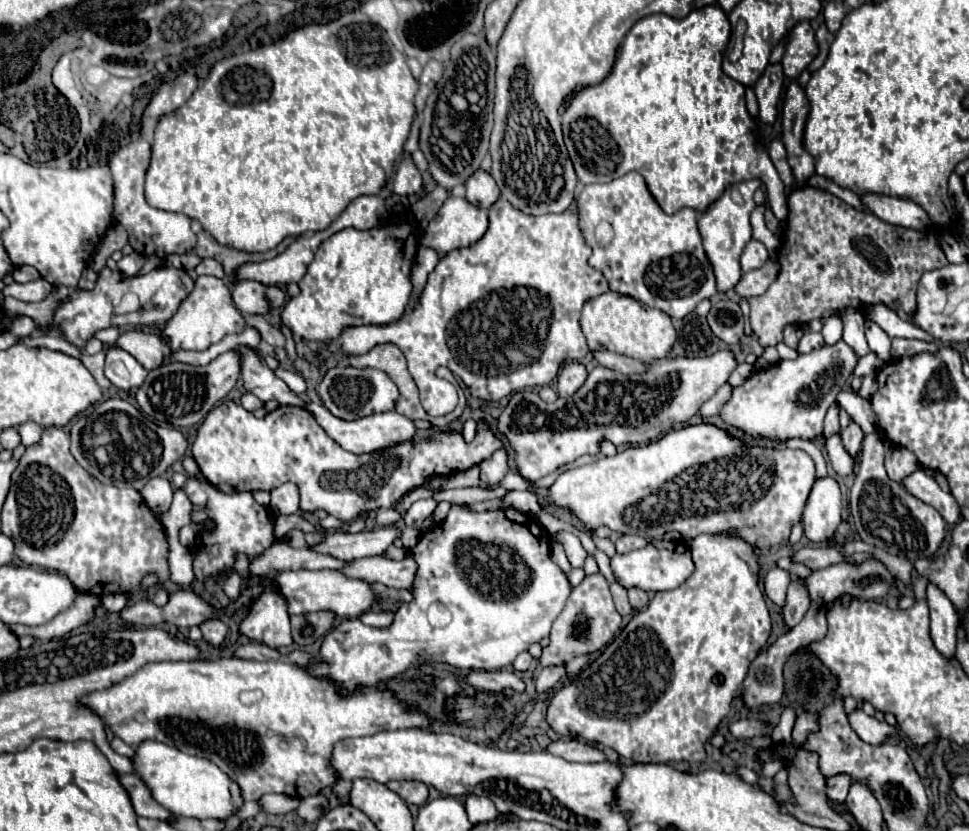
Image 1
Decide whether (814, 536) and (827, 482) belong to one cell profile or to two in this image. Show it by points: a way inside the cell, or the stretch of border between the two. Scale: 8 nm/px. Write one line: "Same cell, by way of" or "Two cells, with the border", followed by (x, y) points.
Same cell, by way of (817, 521)

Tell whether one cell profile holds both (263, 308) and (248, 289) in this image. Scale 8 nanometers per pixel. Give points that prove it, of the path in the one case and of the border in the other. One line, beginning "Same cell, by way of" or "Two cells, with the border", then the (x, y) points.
Same cell, by way of (253, 299)

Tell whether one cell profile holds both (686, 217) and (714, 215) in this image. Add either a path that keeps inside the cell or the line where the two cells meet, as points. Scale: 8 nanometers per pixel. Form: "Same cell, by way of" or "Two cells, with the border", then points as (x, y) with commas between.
Two cells, with the border (698, 213), (698, 229), (702, 236), (702, 243), (707, 258), (711, 261), (716, 276), (716, 283), (719, 289), (719, 295)

